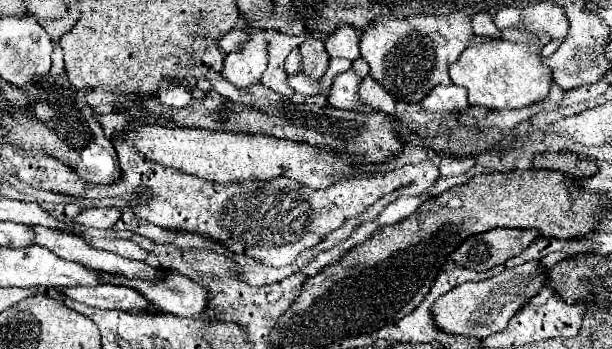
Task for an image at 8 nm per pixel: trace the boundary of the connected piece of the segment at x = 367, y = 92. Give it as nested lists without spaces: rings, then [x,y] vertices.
[[[366,76],[362,80],[362,84],[360,84],[360,100],[366,106],[372,106],[374,110],[382,110],[386,114],[396,114],[394,98],[372,76]]]

